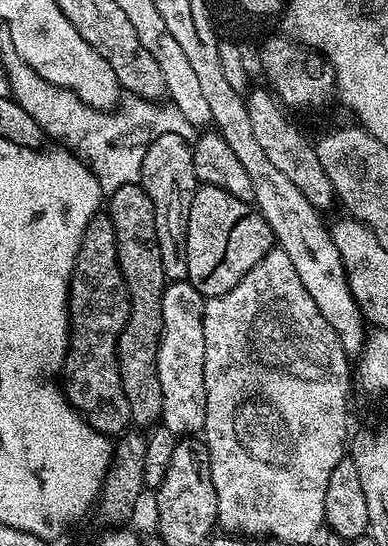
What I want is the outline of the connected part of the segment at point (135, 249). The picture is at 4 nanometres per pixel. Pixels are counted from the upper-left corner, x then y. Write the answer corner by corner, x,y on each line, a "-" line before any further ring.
141,182
123,185
108,195
108,214
116,233
120,273
130,298
130,316
118,338
118,368
128,397
130,421
135,428
150,429
162,418
164,393
160,393
158,350
162,336
162,298
167,285
160,245
156,241
156,213

